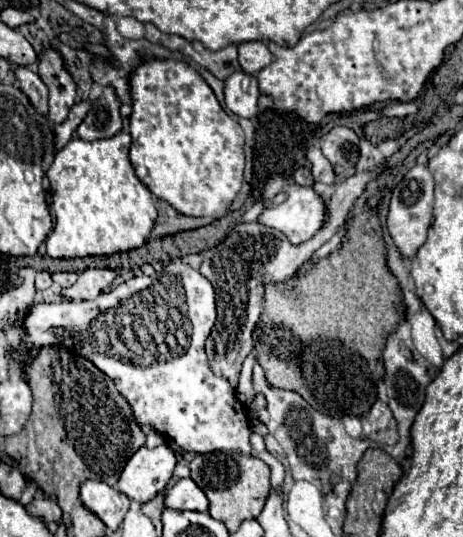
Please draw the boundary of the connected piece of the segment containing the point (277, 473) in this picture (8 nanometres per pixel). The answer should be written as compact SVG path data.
M261 451L261 453L259 453L259 459L263 459L263 461L269 465L269 469L271 469L271 487L273 487L273 489L281 487L281 485L283 485L283 475L285 475L283 465L281 465L271 453L267 453L267 451Z

